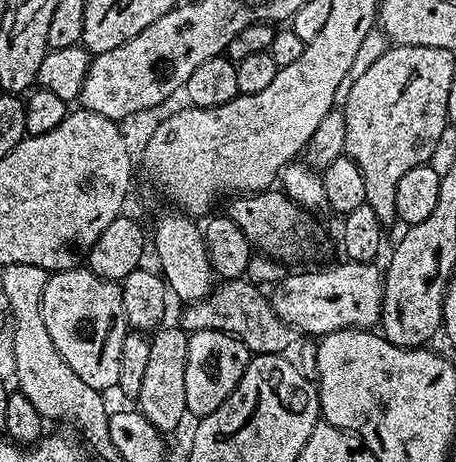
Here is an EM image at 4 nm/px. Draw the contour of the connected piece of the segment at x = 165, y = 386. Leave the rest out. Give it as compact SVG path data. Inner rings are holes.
M164 324L151 335L150 356L146 356L146 373L142 375L142 388L138 399L140 413L162 432L176 430L186 418L186 348L189 331L173 324Z

